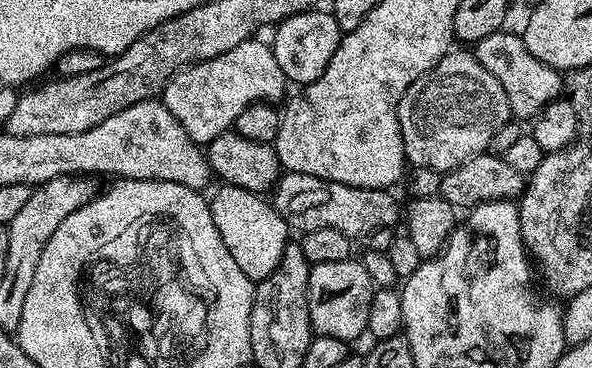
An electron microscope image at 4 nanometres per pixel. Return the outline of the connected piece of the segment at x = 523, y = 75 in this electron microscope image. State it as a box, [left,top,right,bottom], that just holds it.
[473,30,565,122]

